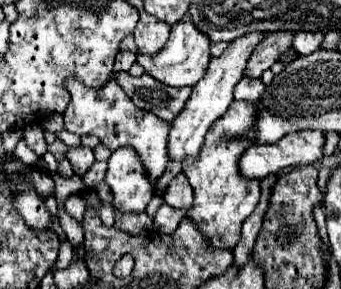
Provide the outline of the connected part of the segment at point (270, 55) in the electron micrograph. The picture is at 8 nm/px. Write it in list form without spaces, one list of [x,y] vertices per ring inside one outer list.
[[[269,33],[261,45],[251,53],[245,69],[245,77],[249,79],[259,79],[265,69],[269,69],[281,53],[285,53],[291,47],[293,35],[291,33]]]

